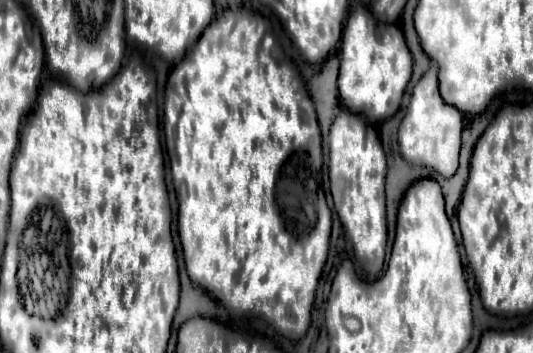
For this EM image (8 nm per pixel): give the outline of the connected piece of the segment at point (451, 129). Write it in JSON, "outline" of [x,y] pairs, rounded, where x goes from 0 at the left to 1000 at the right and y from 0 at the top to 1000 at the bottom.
{"outline":[[[807,187],[807,198],[777,244],[769,306],[747,363],[747,431],[762,459],[803,470],[818,482],[826,499],[844,504],[859,482],[863,380],[867,317],[829,283],[822,255],[822,193]]]}

